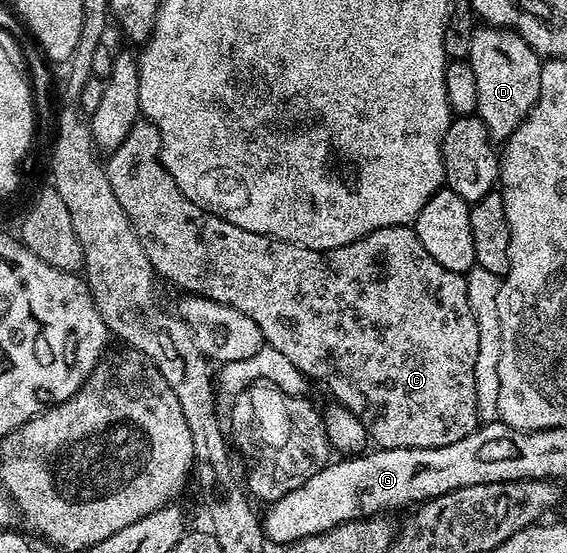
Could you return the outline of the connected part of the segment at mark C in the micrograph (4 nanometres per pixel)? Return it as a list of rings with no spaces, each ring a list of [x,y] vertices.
[[[145,121],[135,123],[134,128],[128,133],[128,137],[124,137],[124,141],[120,141],[117,149],[109,152],[108,158],[105,160],[104,166],[106,169],[106,176],[108,177],[108,185],[112,185],[112,193],[116,193],[116,201],[120,201],[120,209],[124,209],[124,213],[128,213],[128,221],[132,225],[132,229],[136,233],[136,237],[140,237],[140,245],[144,245],[144,253],[148,253],[148,261],[154,266],[155,272],[159,276],[162,275],[170,283],[175,283],[179,287],[179,292],[189,293],[191,295],[202,295],[205,299],[211,299],[217,303],[226,303],[232,309],[240,309],[240,313],[244,313],[248,317],[252,317],[252,321],[256,321],[256,325],[260,325],[260,333],[263,340],[272,349],[280,349],[280,353],[284,353],[284,357],[288,357],[288,361],[292,361],[292,365],[296,365],[296,369],[300,369],[306,374],[307,379],[313,381],[315,384],[323,383],[332,394],[335,395],[337,402],[341,406],[346,407],[357,417],[366,430],[367,436],[371,440],[378,442],[375,443],[379,448],[387,447],[388,449],[436,449],[444,445],[452,445],[452,441],[464,441],[464,437],[468,437],[468,433],[478,430],[480,420],[478,418],[478,402],[476,401],[476,353],[480,349],[480,329],[476,325],[476,317],[472,313],[472,305],[468,301],[468,289],[466,288],[465,274],[457,271],[449,271],[444,269],[444,265],[440,265],[440,261],[432,261],[432,257],[428,254],[428,249],[424,249],[424,245],[420,245],[420,237],[416,237],[413,226],[407,225],[404,227],[385,227],[384,229],[376,229],[372,233],[368,233],[364,237],[360,237],[356,241],[352,241],[343,247],[337,247],[331,251],[313,251],[307,247],[301,247],[295,243],[289,243],[283,239],[273,239],[271,235],[261,235],[260,233],[252,233],[248,229],[240,229],[236,225],[232,225],[228,221],[224,221],[220,217],[216,217],[212,213],[208,213],[204,209],[200,209],[200,205],[196,205],[192,201],[188,201],[188,197],[184,197],[184,193],[180,193],[180,189],[176,185],[176,181],[172,177],[172,173],[168,173],[168,169],[164,169],[161,159],[158,154],[160,153],[160,133],[152,124]]]

